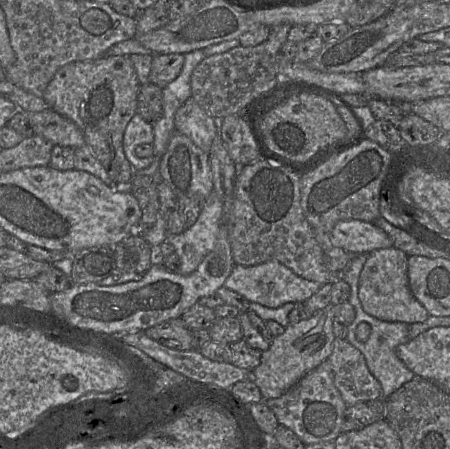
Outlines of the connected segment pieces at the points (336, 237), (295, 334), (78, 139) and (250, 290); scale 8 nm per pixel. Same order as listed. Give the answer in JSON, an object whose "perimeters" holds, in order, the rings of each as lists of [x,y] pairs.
{"perimeters":[[[[357,219],[337,222],[331,232],[331,242],[349,254],[371,253],[393,247],[392,239],[382,229],[374,223]]],[[[331,303],[309,319],[290,323],[283,334],[273,337],[268,350],[261,354],[260,364],[252,372],[252,380],[260,390],[263,400],[277,399],[291,389],[305,374],[327,360],[335,339],[332,323],[340,315],[340,307]]],[[[52,109],[29,112],[27,117],[33,133],[54,146],[77,149],[85,145],[83,134],[76,124]]],[[[270,260],[252,266],[234,265],[224,286],[245,297],[250,303],[276,309],[286,303],[304,303],[315,294],[322,285],[304,279],[277,260]]]]}

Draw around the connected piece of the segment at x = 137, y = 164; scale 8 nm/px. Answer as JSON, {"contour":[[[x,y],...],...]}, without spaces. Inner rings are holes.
{"contour":[[[138,113],[131,118],[123,134],[123,150],[126,159],[134,171],[139,171],[152,164],[154,157],[138,158],[135,148],[140,144],[152,144],[154,139],[152,124],[145,121]]]}

